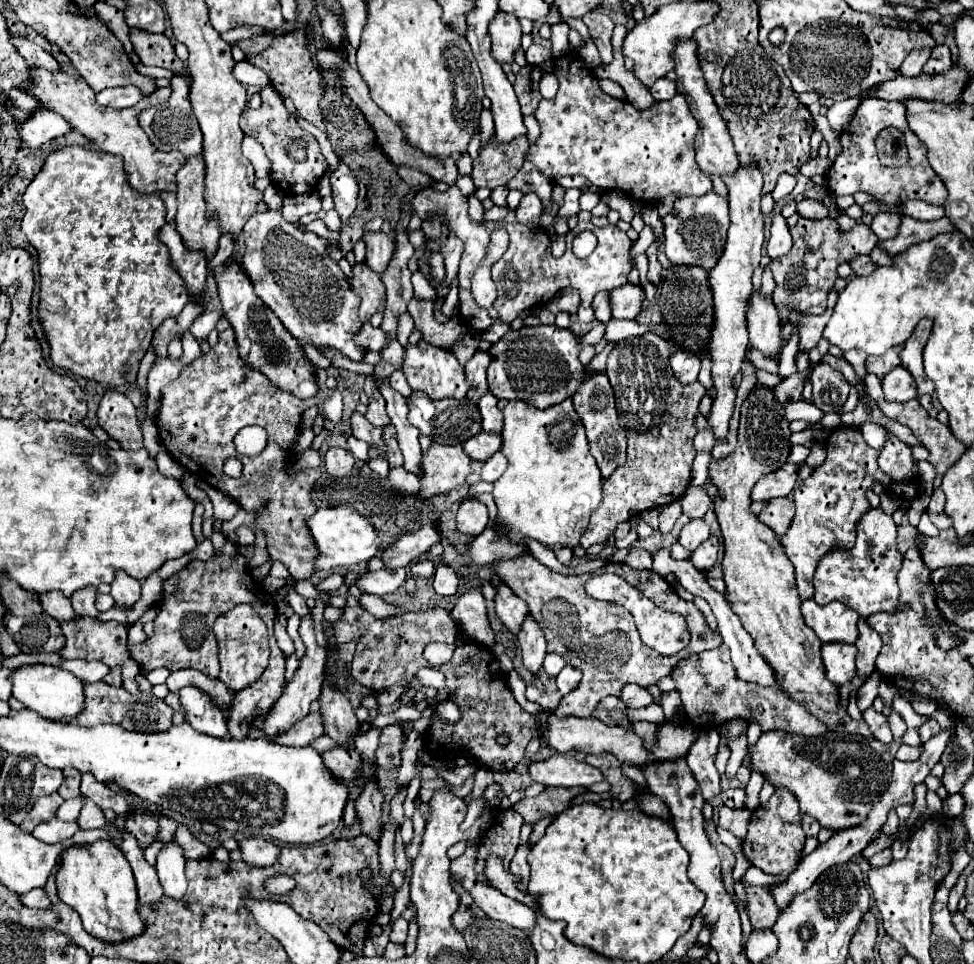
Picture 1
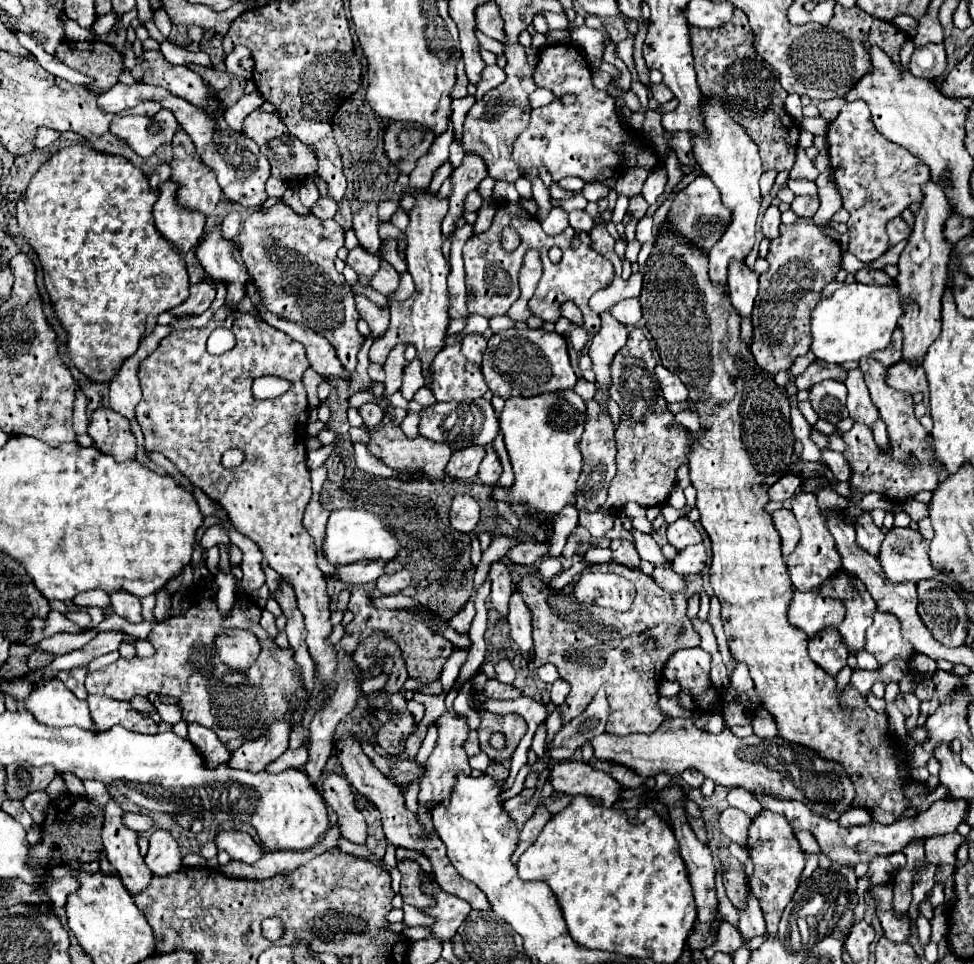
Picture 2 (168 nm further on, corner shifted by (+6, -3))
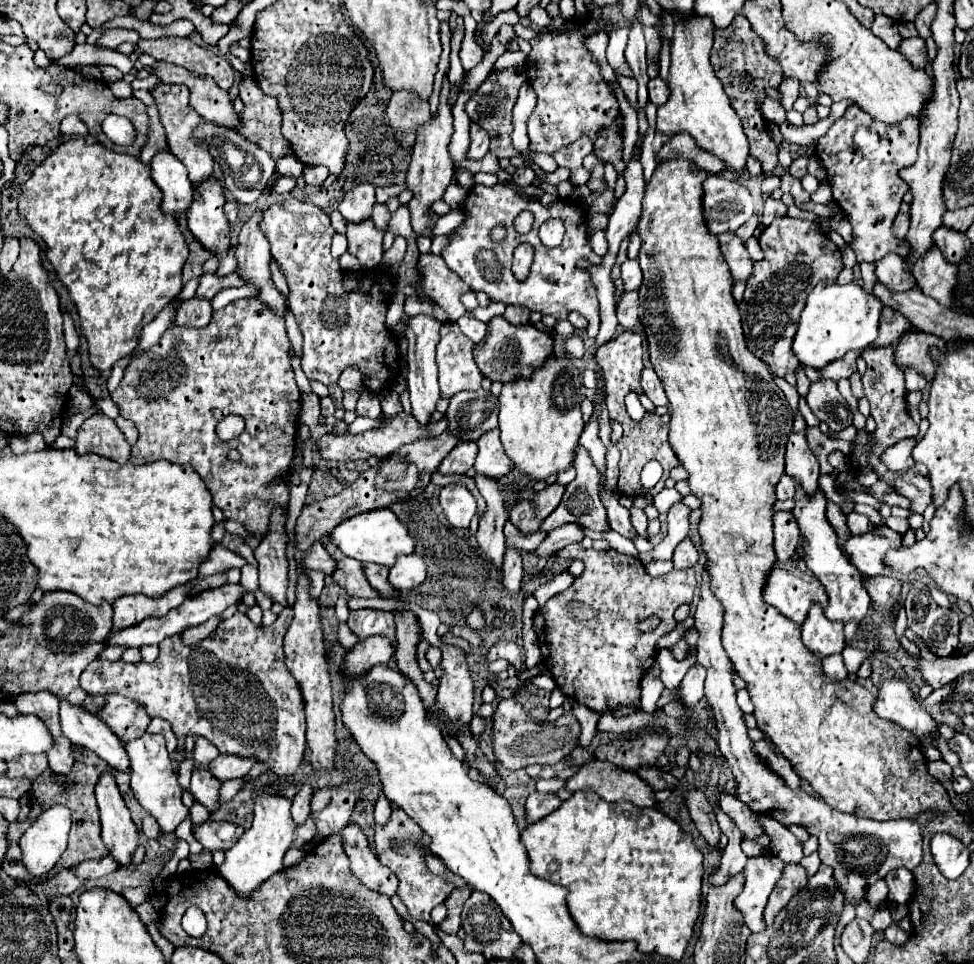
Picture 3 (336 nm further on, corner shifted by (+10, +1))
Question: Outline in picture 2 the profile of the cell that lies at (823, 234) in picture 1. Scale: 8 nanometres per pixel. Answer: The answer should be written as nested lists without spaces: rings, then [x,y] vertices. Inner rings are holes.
[[[798,218],[790,226],[780,226],[780,238],[770,242],[766,260],[770,268],[760,276],[758,300],[752,312],[754,342],[750,350],[762,370],[776,374],[788,370],[798,356],[810,350],[810,316],[822,298],[822,288],[836,278],[842,252],[840,244],[824,236],[812,218]]]

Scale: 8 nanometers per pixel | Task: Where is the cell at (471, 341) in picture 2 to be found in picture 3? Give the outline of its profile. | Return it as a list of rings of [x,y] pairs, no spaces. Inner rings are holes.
[[[464,314],[456,324],[462,328],[462,332],[464,332],[474,344],[478,344],[478,342],[484,338],[484,334],[486,334],[486,322],[480,322],[480,320],[476,320],[474,316],[470,316],[470,314]]]

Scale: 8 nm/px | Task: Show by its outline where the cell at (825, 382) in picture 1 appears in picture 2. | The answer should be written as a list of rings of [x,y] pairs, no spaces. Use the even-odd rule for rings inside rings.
[[[822,380],[810,388],[810,404],[822,420],[838,424],[848,418],[846,410],[846,386],[838,380]]]

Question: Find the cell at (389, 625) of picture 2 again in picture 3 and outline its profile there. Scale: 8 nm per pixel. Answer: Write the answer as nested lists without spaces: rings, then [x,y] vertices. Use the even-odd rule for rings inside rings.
[[[326,534],[322,538],[322,544],[326,544],[330,556],[334,556],[334,560],[338,560],[338,570],[332,574],[332,578],[350,594],[350,596],[362,596],[362,598],[378,598],[378,592],[374,588],[370,588],[364,570],[362,570],[362,562],[342,556],[342,552],[338,552],[338,548],[334,548],[330,536]]]

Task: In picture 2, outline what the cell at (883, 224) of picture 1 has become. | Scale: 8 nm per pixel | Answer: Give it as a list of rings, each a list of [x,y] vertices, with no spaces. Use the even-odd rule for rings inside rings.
[[[900,216],[890,220],[890,224],[886,224],[886,232],[888,232],[888,238],[890,238],[890,246],[894,246],[894,244],[898,244],[904,238],[910,236],[910,228],[906,226],[906,222]]]

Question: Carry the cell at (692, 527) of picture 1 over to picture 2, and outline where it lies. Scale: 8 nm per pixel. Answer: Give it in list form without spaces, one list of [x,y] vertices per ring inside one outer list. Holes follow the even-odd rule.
[[[686,516],[678,518],[674,524],[668,524],[666,534],[668,534],[668,542],[672,546],[676,546],[678,550],[682,550],[682,548],[686,548],[690,544],[702,542],[702,534],[694,526],[694,522],[690,522]]]

